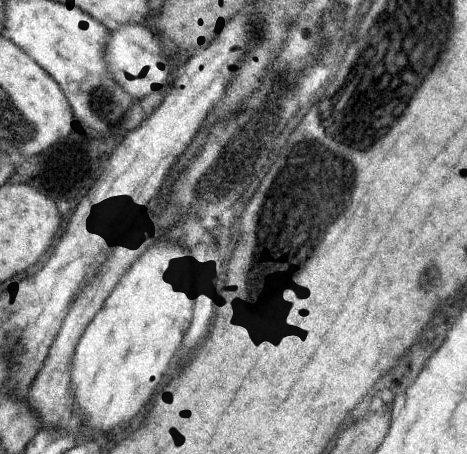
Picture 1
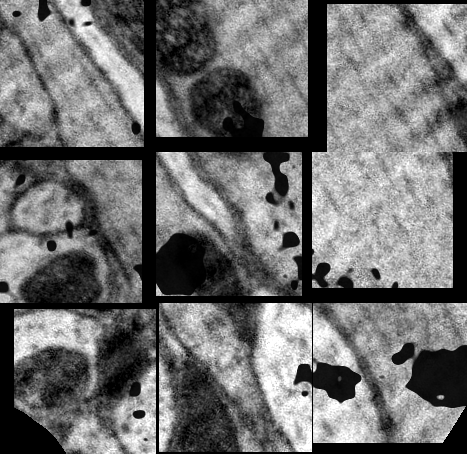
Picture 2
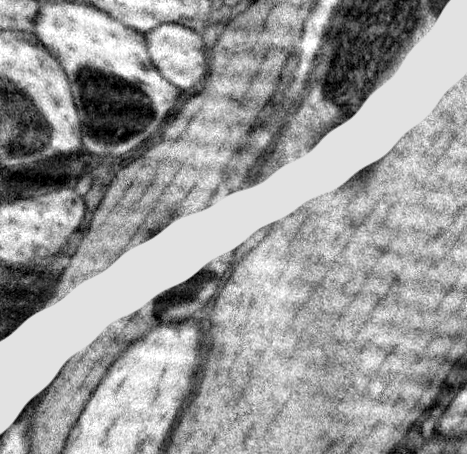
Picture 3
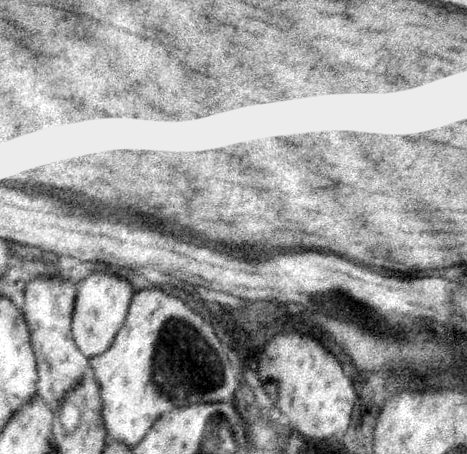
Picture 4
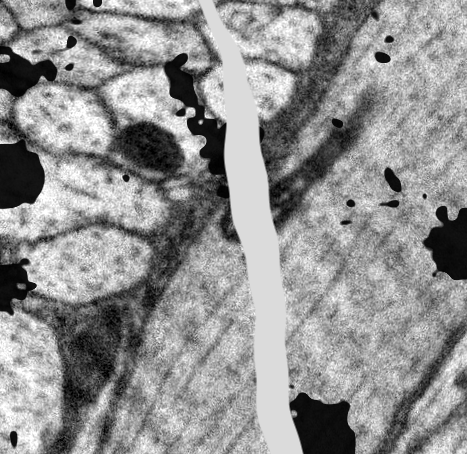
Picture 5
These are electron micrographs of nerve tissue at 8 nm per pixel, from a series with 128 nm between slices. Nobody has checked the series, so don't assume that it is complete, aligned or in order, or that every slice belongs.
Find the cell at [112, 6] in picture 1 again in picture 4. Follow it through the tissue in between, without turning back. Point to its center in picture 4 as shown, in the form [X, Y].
[47, 304]

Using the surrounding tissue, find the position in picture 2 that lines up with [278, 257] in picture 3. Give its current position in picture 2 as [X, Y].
[256, 197]

